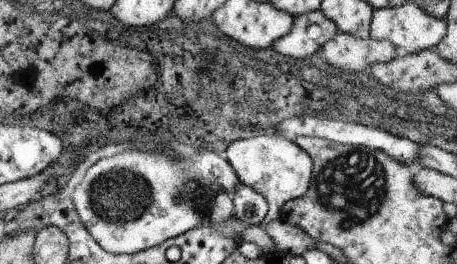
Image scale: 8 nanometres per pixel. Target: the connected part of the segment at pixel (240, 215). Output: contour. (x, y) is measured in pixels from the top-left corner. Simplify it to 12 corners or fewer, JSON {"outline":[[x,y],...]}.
{"outline":[[239,182],[230,193],[236,219],[259,225],[269,211],[264,195]]}

